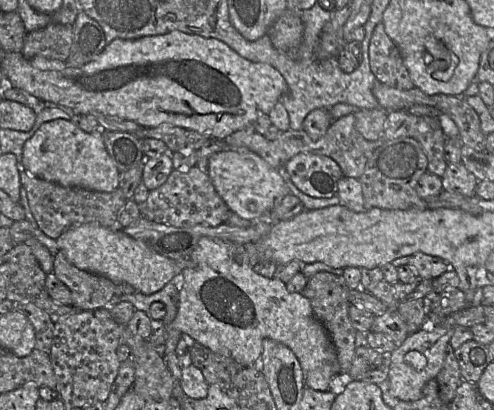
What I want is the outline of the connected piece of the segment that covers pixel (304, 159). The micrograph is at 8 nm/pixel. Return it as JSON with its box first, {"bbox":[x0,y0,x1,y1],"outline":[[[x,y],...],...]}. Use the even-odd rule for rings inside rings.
{"bbox":[284,152,344,198],"outline":[[[301,152],[284,166],[294,185],[315,198],[330,198],[337,193],[338,181],[344,176],[338,163],[325,155]]]}

